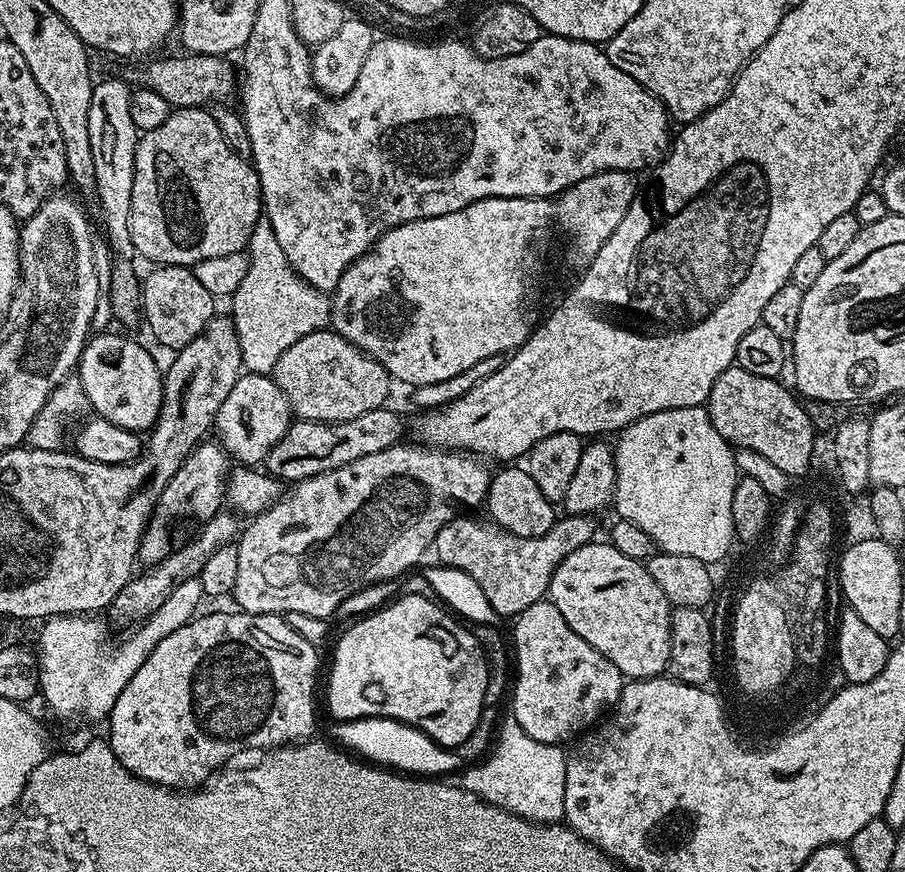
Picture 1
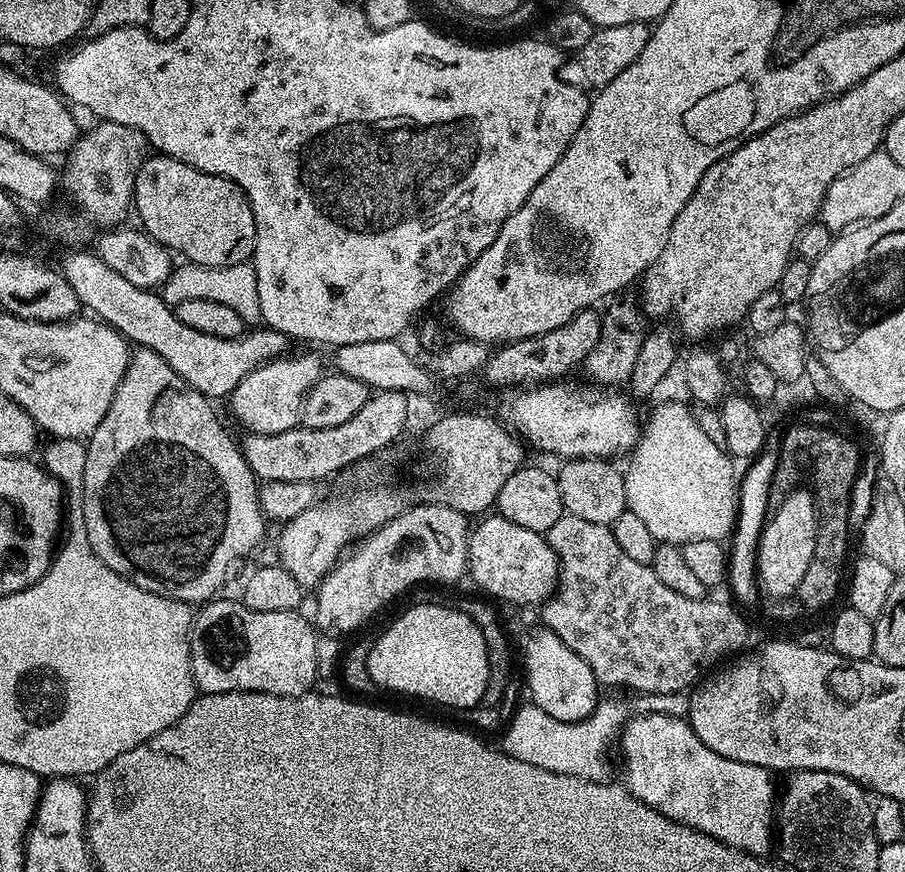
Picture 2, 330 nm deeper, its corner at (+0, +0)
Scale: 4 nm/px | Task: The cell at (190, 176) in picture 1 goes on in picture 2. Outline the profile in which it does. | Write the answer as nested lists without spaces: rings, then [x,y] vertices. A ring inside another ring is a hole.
[[[152,154],[145,159],[136,175],[134,212],[140,215],[143,231],[153,240],[163,244],[173,253],[184,255],[185,261],[201,264],[207,268],[238,266],[251,261],[256,248],[254,210],[246,194],[232,180],[214,174],[206,174],[186,162],[178,162],[163,154]]]

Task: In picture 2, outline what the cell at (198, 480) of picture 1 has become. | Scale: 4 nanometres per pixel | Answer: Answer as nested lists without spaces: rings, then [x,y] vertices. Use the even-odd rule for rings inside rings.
[[[312,352],[292,355],[285,354],[279,360],[272,360],[254,369],[233,390],[230,397],[232,412],[236,415],[237,422],[245,428],[245,433],[278,434],[301,423],[308,389],[319,382],[321,376],[325,375],[326,368],[320,365],[319,358]]]

